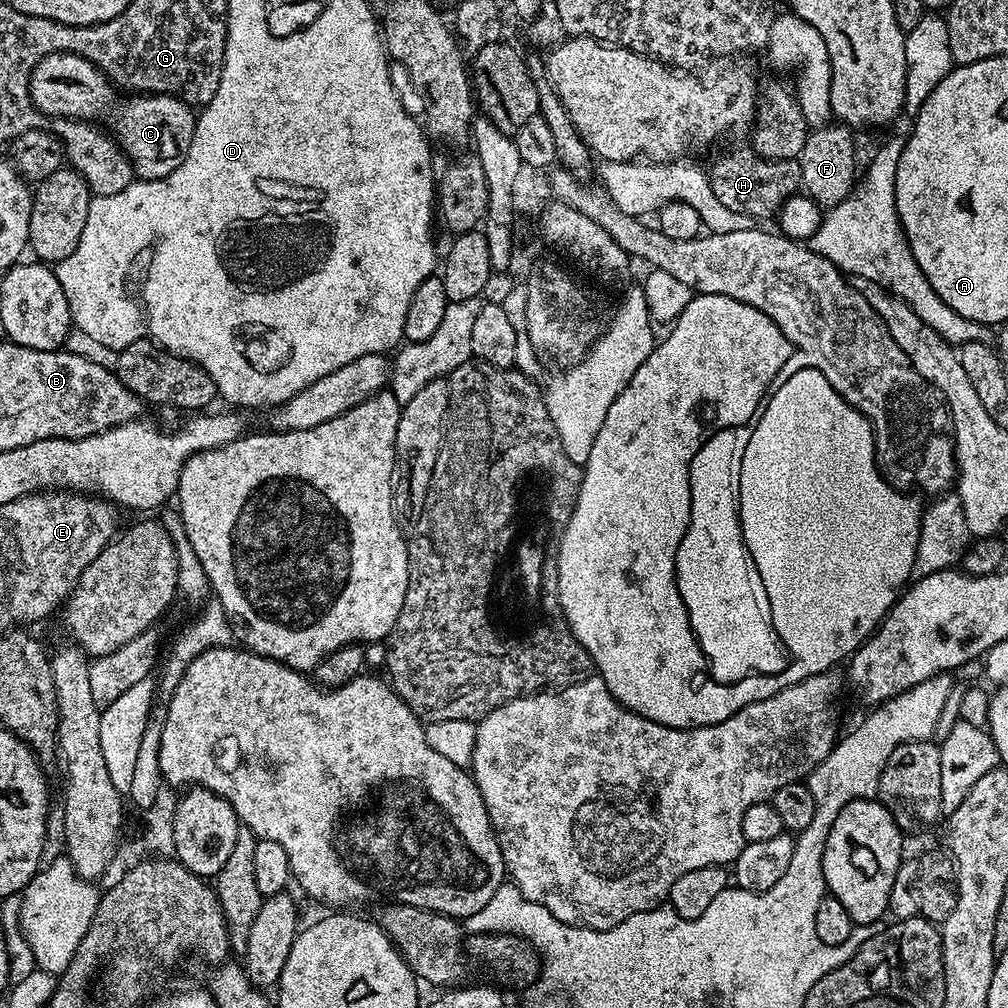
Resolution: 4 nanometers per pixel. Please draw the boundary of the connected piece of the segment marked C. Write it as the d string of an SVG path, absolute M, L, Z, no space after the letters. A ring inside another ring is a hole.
M73 52L43 56L28 79L28 94L37 112L49 118L99 122L106 126L120 150L127 154L139 179L161 180L178 170L190 150L197 113L177 96L128 94L125 100L119 100L115 91L107 72Z

